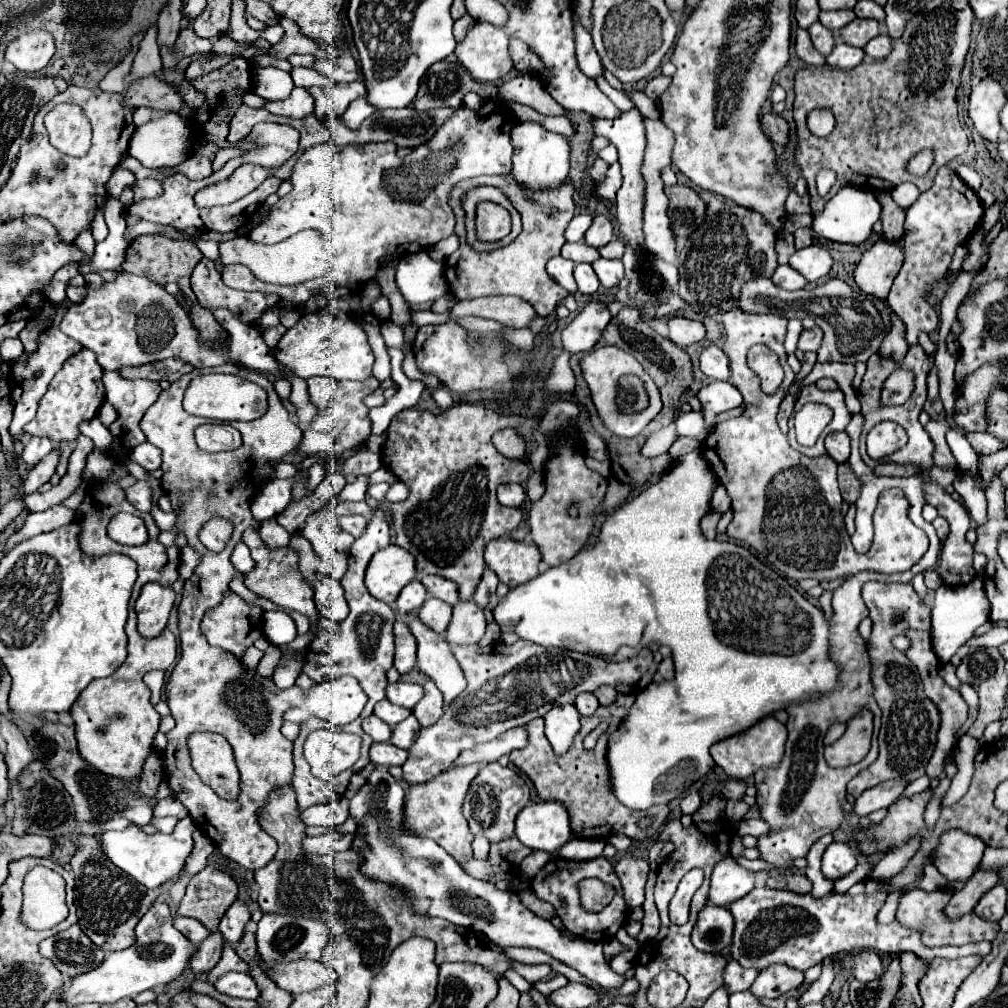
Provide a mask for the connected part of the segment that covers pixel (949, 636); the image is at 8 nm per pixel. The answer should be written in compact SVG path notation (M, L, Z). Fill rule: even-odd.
M975 578L967 586L939 586L933 596L933 624L931 624L931 640L933 650L937 652L939 660L945 664L949 658L973 636L973 632L988 621L989 600L985 596L985 586L981 578Z

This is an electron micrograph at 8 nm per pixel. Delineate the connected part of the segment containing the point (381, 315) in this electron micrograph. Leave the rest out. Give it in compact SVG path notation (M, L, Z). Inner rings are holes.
M381 296L375 304L373 304L373 308L375 308L375 318L377 320L389 320L389 316L391 316L391 306L389 306L389 300L385 298L385 296Z

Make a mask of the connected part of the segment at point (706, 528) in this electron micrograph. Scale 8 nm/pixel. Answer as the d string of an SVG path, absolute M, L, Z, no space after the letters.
M709 512L709 514L703 516L703 520L701 520L701 532L703 532L703 536L707 536L707 538L715 538L717 536L715 534L715 526L717 526L719 518L721 516L717 516L715 512Z

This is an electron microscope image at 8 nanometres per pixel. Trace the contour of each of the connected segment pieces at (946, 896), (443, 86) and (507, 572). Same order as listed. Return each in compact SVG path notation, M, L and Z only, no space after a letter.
M939 888L939 890L933 890L933 892L909 890L909 894L905 894L905 902L901 902L899 908L897 908L897 920L901 924L911 926L911 928L923 930L923 944L929 946L929 948L947 946L947 944L961 946L961 944L967 944L967 942L981 942L981 940L993 942L999 934L999 924L997 922L987 922L973 912L967 914L967 916L961 916L959 920L947 920L945 906L951 900L951 896L953 894L947 888Z
M443 60L435 62L425 72L419 92L409 106L421 112L431 108L457 108L463 104L465 92L477 92L483 100L497 96L497 88L493 84L475 82L463 66L451 60Z
M513 538L491 540L485 548L485 562L501 582L515 588L539 574L539 548L535 544L525 544Z

